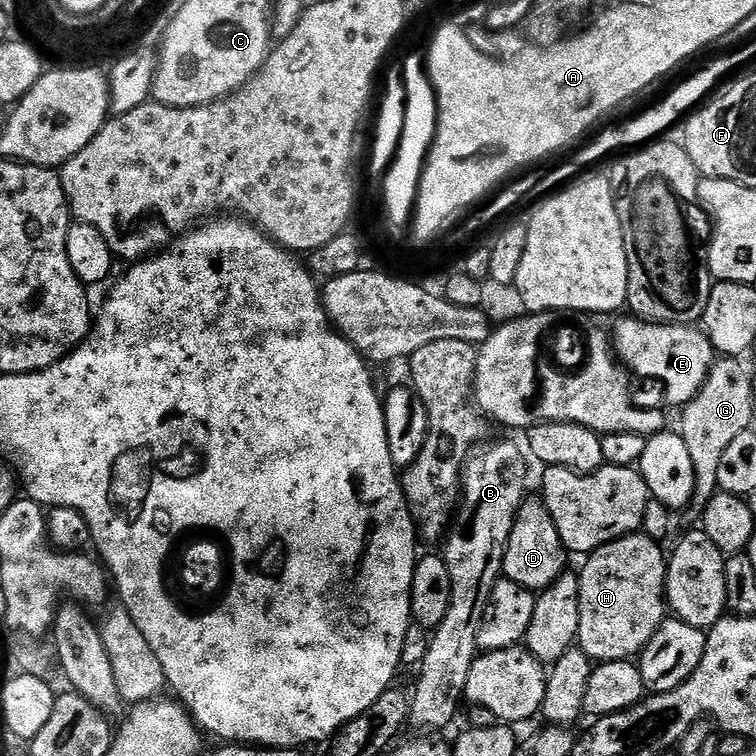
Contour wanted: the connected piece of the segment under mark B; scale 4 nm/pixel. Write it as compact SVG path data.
M510 441L501 444L485 443L477 447L464 461L464 470L460 474L460 498L454 513L454 519L443 541L442 555L446 566L450 570L450 610L446 610L446 618L431 633L426 650L426 658L418 665L420 677L416 680L416 689L410 692L410 724L411 727L425 728L425 733L436 734L439 728L444 728L456 716L460 704L464 700L466 678L470 678L470 666L474 666L478 649L478 626L484 617L490 594L494 590L497 580L501 579L504 570L504 555L512 527L520 505L526 499L524 493L524 479L528 472L524 469L525 453Z

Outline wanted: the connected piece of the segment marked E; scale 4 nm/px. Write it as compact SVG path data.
M627 318L620 320L610 331L612 347L619 359L633 373L649 376L664 383L664 396L675 406L688 404L698 394L712 369L717 352L708 341L708 335L691 324L655 324L653 320Z

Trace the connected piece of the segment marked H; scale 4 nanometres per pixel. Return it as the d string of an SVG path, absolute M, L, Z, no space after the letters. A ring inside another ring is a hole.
M629 534L621 540L603 544L587 557L580 578L580 635L578 646L593 662L606 660L632 660L654 638L666 619L666 581L668 566L666 552L655 540L643 534Z

